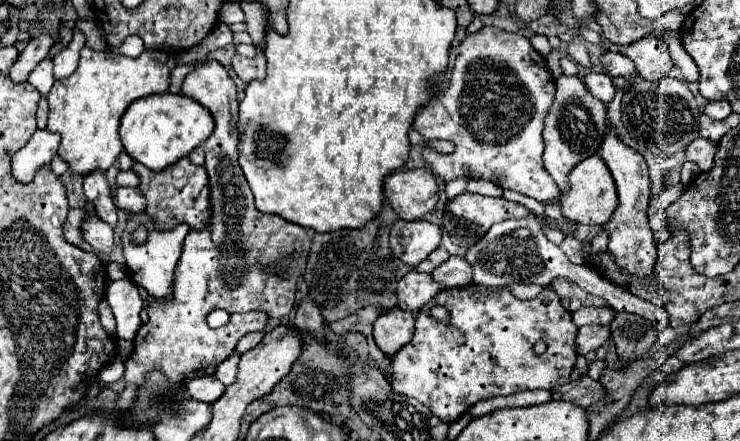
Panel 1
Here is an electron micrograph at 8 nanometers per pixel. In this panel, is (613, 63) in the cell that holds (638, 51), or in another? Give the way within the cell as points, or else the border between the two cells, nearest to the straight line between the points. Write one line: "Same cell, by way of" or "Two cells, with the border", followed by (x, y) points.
Two cells, with the border (606, 51), (621, 53), (625, 56), (628, 56), (628, 59), (631, 59), (632, 63), (635, 64), (636, 74)

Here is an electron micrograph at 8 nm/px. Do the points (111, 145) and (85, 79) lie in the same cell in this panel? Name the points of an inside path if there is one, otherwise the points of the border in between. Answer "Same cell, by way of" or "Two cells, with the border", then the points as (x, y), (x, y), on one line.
Same cell, by way of (112, 144)

